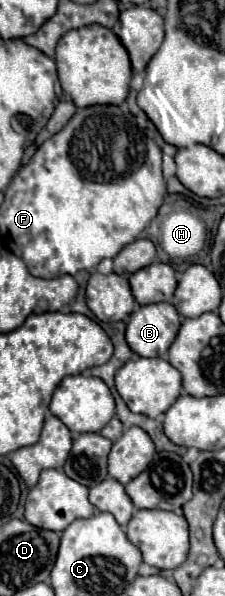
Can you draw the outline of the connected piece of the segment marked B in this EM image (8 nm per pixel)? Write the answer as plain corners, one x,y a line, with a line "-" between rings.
147,304
131,314
125,338
131,350
143,358
167,358
179,326
179,314
173,304

